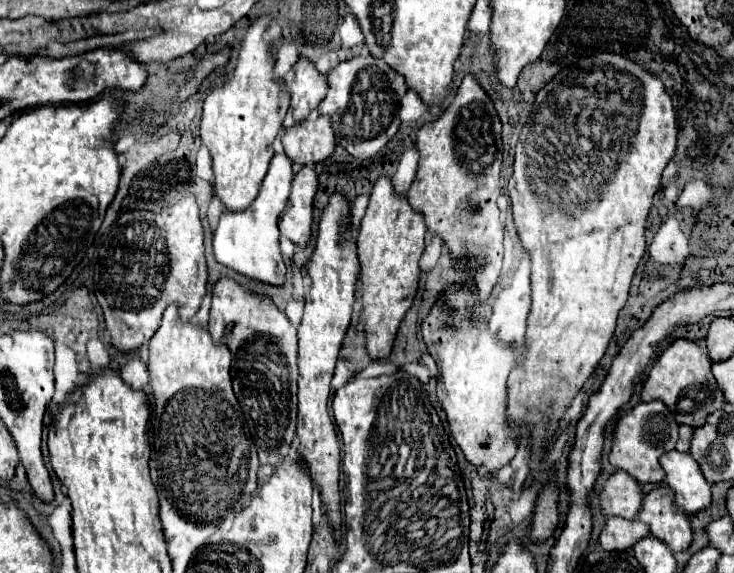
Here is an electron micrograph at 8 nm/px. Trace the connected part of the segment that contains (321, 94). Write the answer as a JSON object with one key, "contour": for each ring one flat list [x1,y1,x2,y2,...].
{"contour":[[301,58,289,74,283,78,285,92,291,98,291,110,293,110,293,120,303,122,309,118,309,114,321,104,325,98,325,86,327,86,327,76,319,74,317,68]]}

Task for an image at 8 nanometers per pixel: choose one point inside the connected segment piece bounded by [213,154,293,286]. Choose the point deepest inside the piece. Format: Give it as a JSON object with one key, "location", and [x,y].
{"location":[248,242]}

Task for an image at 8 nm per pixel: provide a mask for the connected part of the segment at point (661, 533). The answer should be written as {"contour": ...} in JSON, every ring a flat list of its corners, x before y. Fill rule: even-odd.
{"contour":[[655,488,645,494,637,520,645,522,651,530,651,536,661,538,661,542,665,542,673,552,687,550,693,540,689,516,675,506,671,490,663,494,663,488]]}

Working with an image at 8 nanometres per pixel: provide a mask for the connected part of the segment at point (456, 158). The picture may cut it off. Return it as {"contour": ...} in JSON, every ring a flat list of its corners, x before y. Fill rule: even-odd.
{"contour":[[473,76,463,78,453,104,449,104,439,120,419,130,417,150,419,168,407,192,409,204,421,210,427,230,441,238,453,262,467,260,479,302,485,302,497,282,503,260,503,222,497,208,503,148,499,116],[459,178,465,180,467,186,467,196,463,192,463,198,459,198]]}

